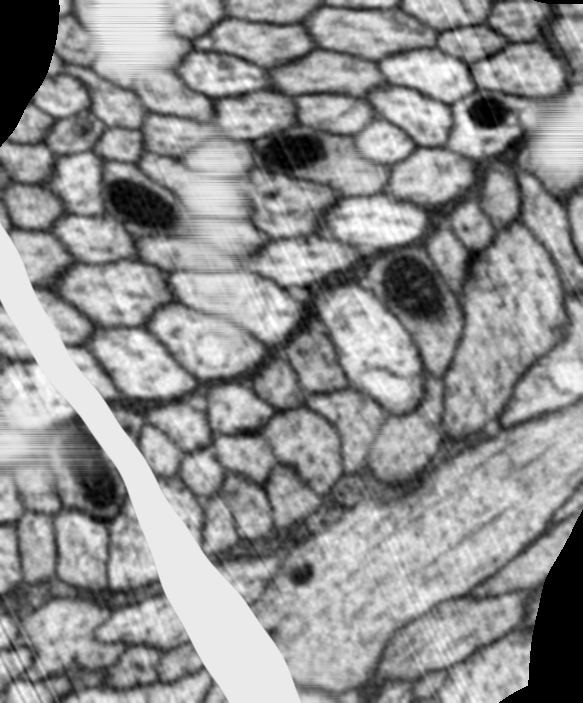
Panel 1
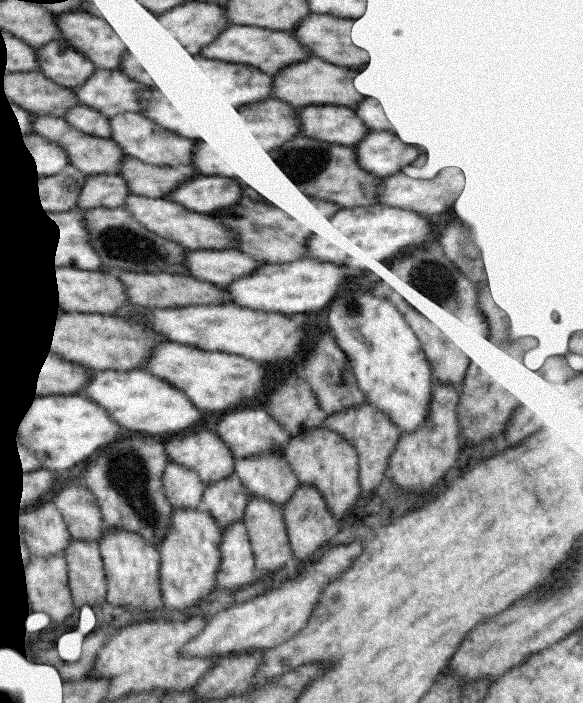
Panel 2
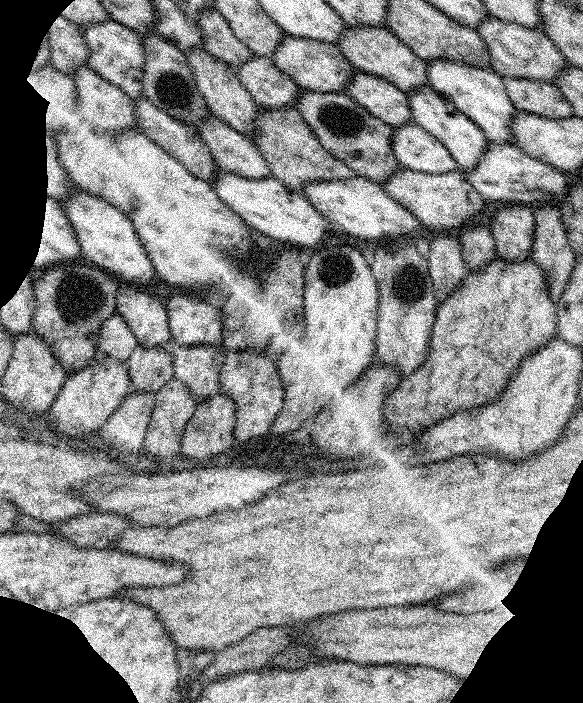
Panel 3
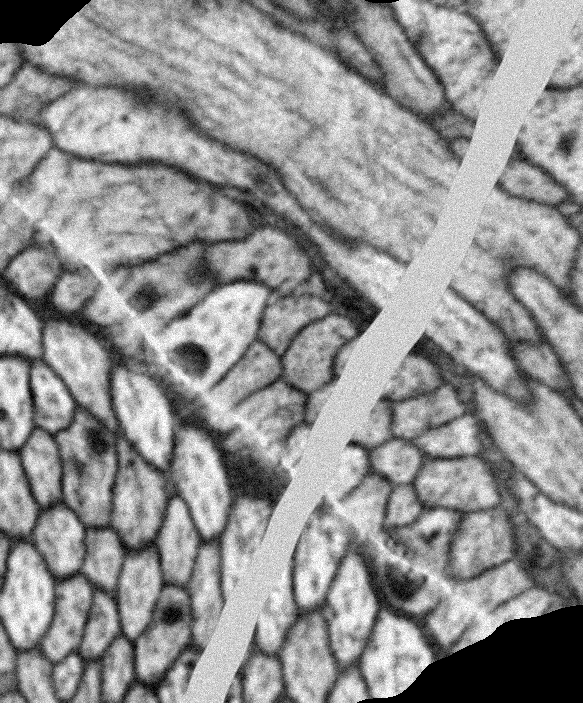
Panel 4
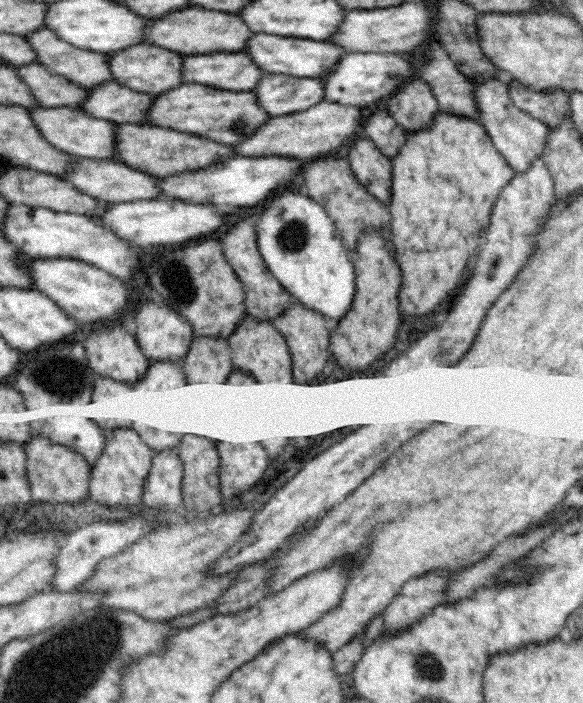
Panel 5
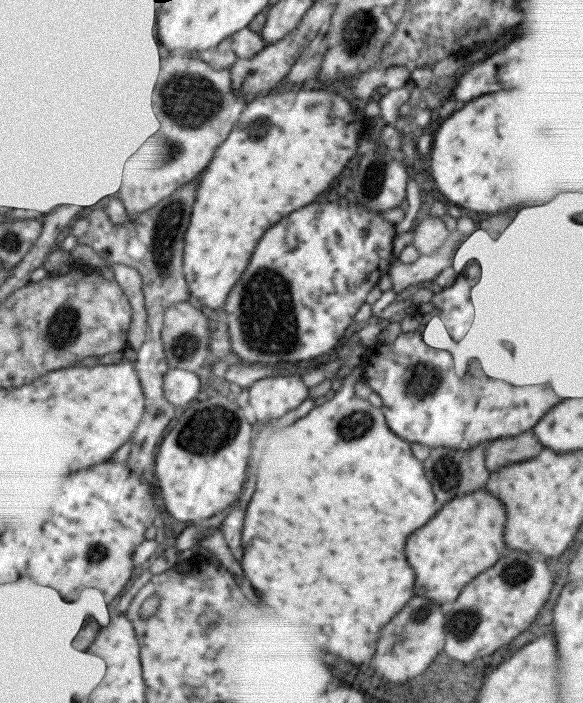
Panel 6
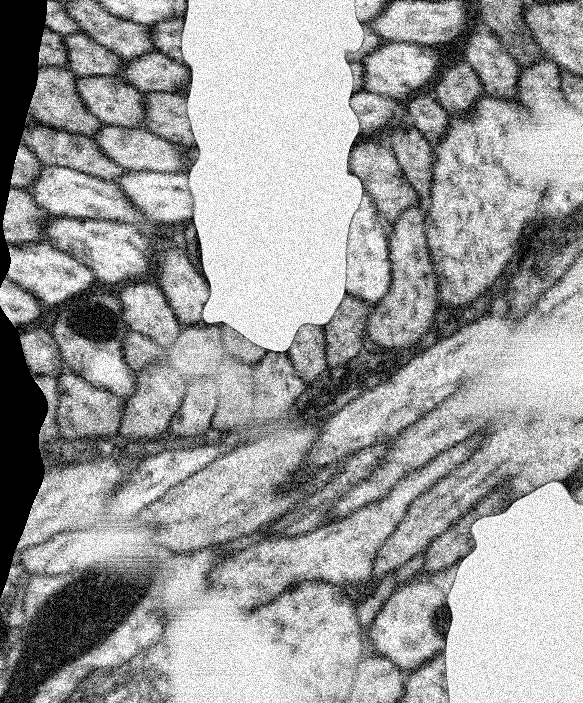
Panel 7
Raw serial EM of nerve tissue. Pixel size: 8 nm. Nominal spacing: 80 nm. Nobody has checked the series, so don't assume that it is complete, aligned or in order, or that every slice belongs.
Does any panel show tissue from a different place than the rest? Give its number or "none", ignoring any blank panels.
6

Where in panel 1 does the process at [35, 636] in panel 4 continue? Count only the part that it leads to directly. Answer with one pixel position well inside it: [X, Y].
[208, 74]

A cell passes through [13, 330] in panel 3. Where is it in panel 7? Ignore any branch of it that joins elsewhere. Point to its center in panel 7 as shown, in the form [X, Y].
[38, 346]

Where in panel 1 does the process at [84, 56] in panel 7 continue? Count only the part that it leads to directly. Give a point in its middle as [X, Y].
[160, 134]

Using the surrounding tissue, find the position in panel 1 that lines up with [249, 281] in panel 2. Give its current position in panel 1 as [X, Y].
[235, 248]

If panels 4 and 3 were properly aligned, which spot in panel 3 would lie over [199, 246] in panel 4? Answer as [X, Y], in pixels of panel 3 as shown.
[411, 354]

